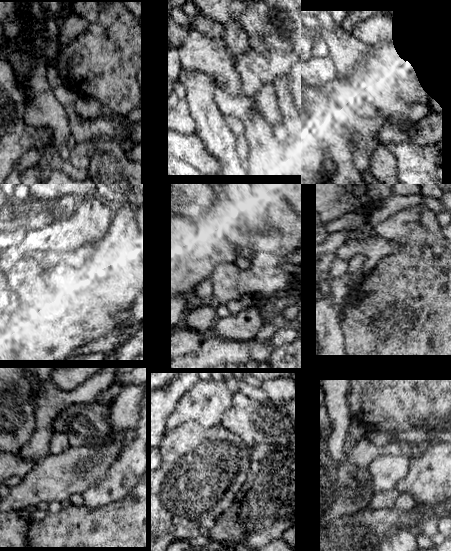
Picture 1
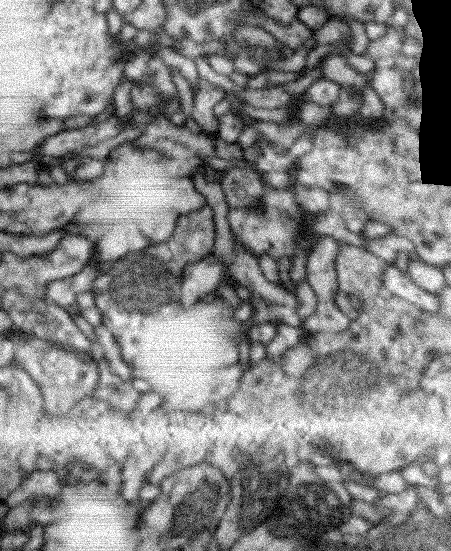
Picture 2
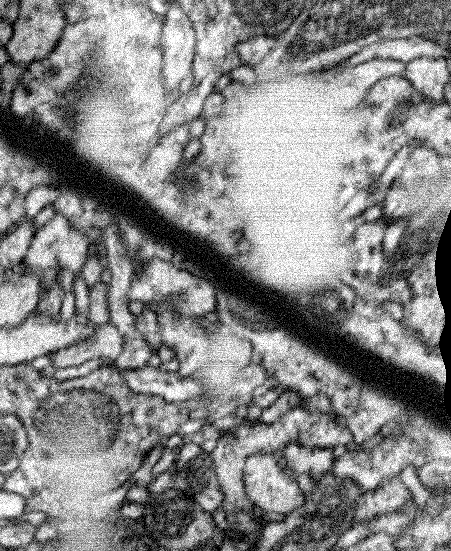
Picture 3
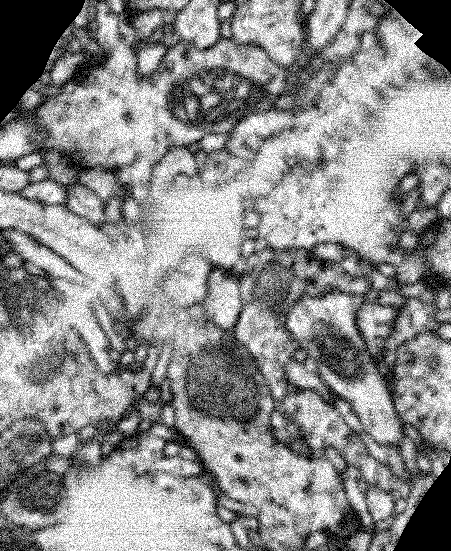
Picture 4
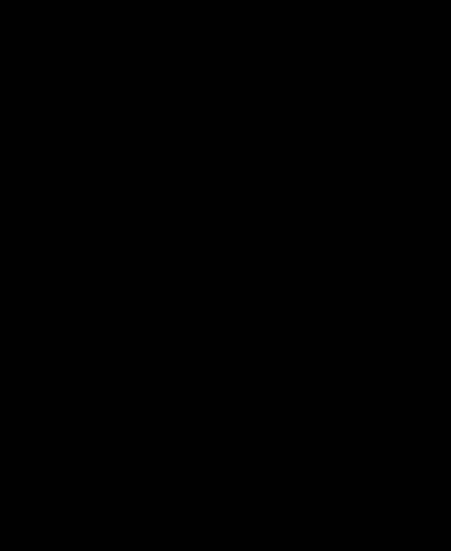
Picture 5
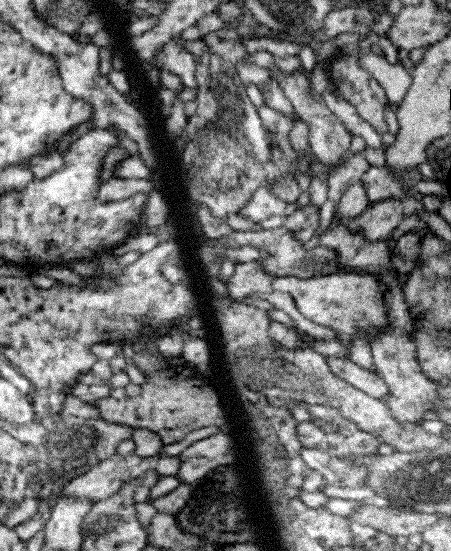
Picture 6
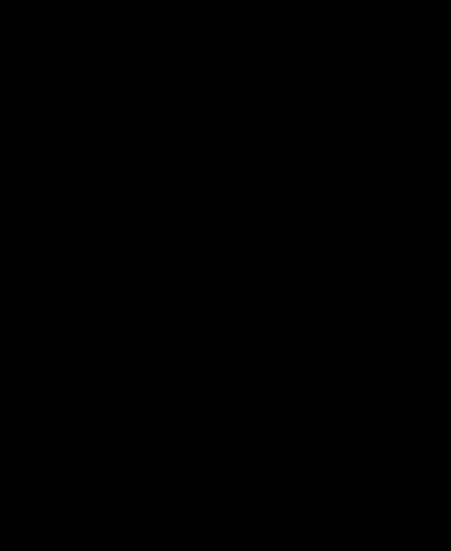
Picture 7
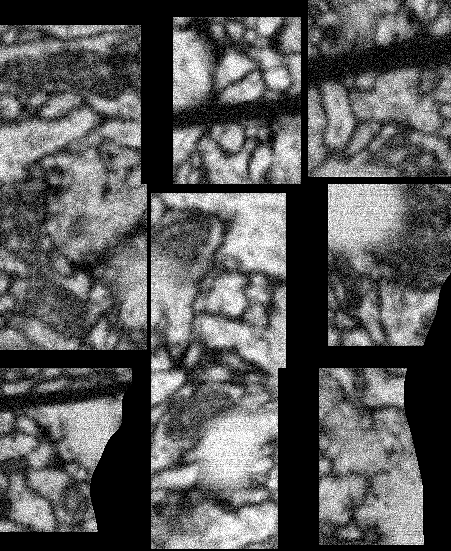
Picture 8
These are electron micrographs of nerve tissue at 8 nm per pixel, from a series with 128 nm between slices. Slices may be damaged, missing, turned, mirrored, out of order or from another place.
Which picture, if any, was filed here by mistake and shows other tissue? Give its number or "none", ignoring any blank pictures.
none

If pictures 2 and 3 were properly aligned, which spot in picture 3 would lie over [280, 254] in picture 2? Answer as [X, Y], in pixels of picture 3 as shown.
[112, 292]

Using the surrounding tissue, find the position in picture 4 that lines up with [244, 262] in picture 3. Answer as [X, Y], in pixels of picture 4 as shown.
[295, 265]

